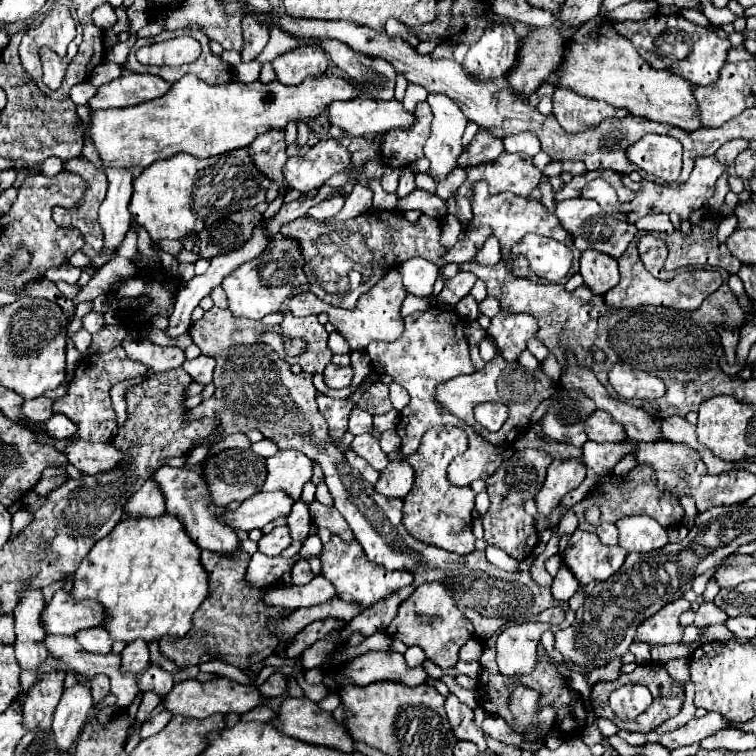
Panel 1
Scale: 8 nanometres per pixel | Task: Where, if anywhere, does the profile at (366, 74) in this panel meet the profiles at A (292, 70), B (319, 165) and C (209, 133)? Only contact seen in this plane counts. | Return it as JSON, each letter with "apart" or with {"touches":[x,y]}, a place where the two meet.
{"A":{"touches":[324,51]},"B":"apart","C":{"touches":[349,79]}}

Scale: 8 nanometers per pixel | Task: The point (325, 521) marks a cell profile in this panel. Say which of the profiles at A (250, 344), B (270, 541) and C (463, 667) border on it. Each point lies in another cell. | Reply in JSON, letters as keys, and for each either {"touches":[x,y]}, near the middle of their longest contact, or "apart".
{"A":{"touches":[345,521]},"B":"apart","C":"apart"}

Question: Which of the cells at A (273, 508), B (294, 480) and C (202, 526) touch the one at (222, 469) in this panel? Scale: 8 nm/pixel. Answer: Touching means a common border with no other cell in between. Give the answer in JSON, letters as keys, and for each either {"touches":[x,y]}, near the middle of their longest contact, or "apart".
{"A":{"touches":[251,497]},"B":{"touches":[266,475]},"C":{"touches":[209,488]}}

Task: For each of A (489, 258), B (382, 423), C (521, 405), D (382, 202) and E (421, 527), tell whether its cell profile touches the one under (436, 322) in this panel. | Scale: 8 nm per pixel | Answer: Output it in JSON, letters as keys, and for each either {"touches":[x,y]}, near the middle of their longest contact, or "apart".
{"A":"apart","B":{"touches":[398,421]},"C":{"touches":[442,403]},"D":"apart","E":{"touches":[424,434]}}

